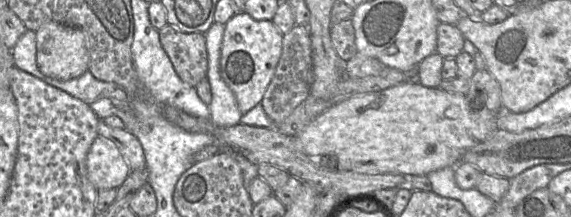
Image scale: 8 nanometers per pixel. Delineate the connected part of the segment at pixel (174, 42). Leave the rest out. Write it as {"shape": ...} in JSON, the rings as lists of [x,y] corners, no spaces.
{"shape":[[[169,23],[159,30],[161,44],[183,82],[192,87],[208,72],[208,53],[205,34],[188,33]]]}

